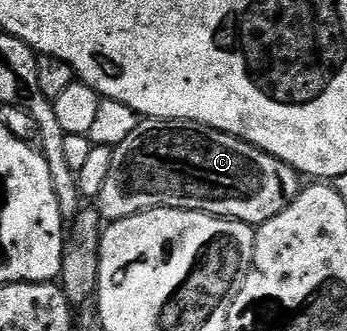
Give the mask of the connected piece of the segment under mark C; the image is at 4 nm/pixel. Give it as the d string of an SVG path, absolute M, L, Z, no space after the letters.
M139 120L136 131L132 131L124 143L113 146L113 151L108 180L104 187L100 187L100 195L96 199L98 216L106 223L143 213L145 209L163 208L195 209L213 217L228 217L257 227L280 215L280 211L296 199L300 188L300 174L293 165L268 155L247 141L207 125L199 125L196 121Z

